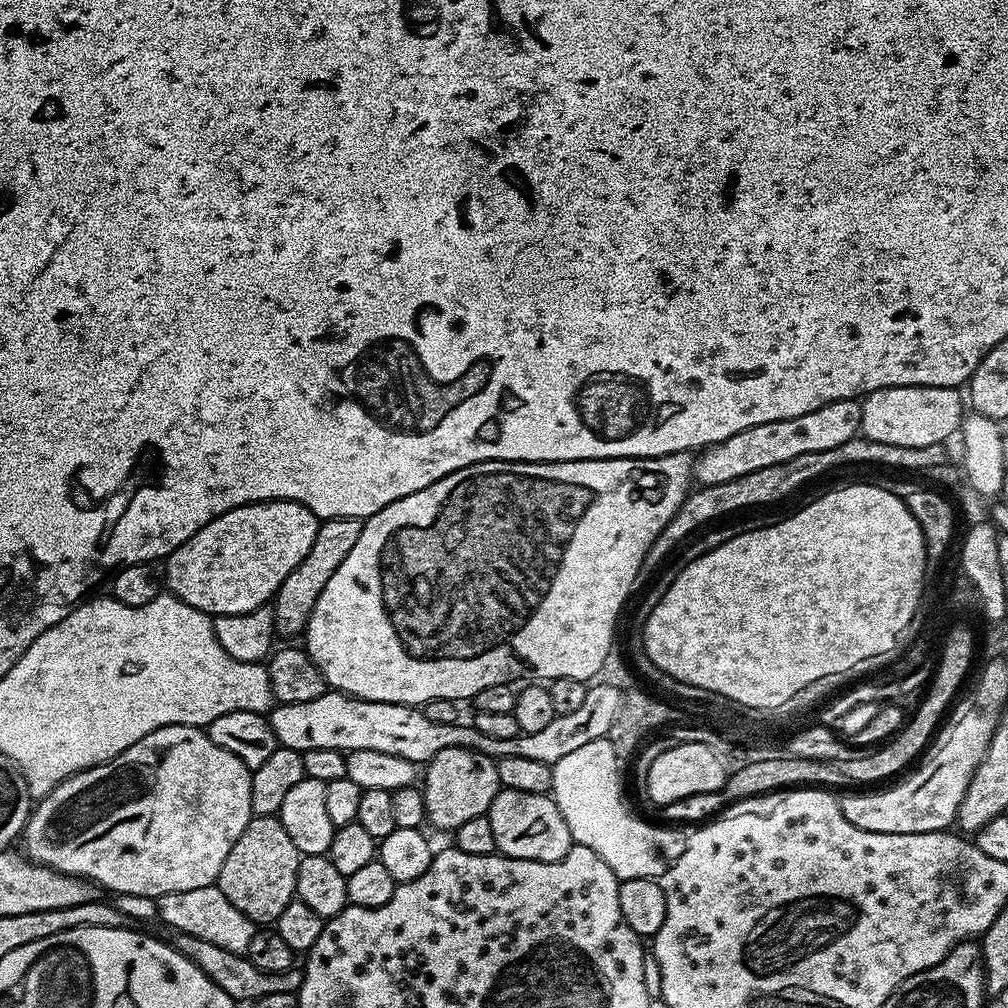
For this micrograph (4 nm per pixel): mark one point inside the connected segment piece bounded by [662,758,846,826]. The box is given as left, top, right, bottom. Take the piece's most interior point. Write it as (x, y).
(759, 778)

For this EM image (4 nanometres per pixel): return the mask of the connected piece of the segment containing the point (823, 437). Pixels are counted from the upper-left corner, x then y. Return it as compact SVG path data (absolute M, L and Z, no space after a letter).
M854 399L835 400L798 418L750 426L750 430L742 430L722 442L705 447L695 457L695 483L703 486L730 482L730 478L742 478L742 474L750 474L753 470L762 470L765 466L774 466L778 462L790 462L790 458L798 458L798 454L834 450L861 435L861 422L862 403L859 399Z

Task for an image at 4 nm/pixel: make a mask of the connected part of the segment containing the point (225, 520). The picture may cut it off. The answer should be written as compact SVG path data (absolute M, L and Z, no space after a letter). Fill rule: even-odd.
M293 500L243 504L216 516L170 553L162 564L163 583L186 606L194 606L211 617L258 610L275 597L298 562L310 554L320 525L309 508Z

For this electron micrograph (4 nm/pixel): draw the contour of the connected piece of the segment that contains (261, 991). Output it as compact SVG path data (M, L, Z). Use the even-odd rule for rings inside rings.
M176 932L173 937L170 940L172 947L178 949L186 958L193 960L202 970L202 974L206 974L206 978L210 978L219 988L226 990L226 994L230 994L230 998L234 1001L255 1002L266 994L297 992L302 986L303 967L293 966L285 972L263 972L258 970L258 966L254 966L254 962L248 960L247 955L222 950L222 946L214 946L214 942L205 942L204 939L194 938L185 932Z

